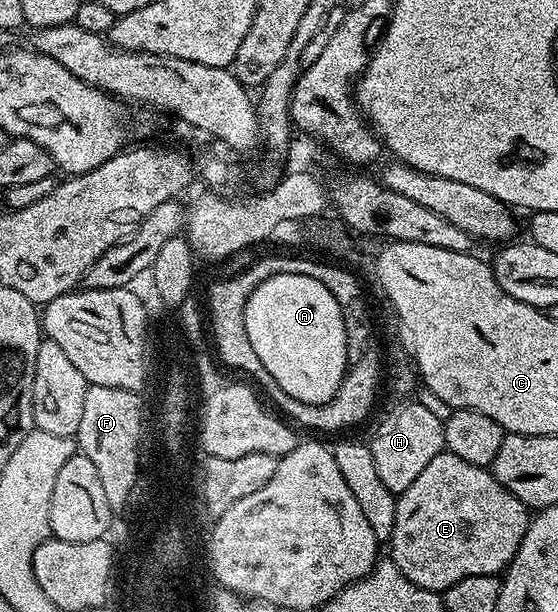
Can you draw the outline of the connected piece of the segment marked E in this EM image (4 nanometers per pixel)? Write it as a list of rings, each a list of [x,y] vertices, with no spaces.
[[[446,450],[439,452],[437,458],[433,458],[433,462],[429,462],[429,466],[425,466],[425,470],[421,470],[421,474],[417,474],[415,481],[409,485],[409,490],[398,493],[395,505],[397,506],[397,518],[393,518],[393,534],[389,541],[389,547],[391,547],[390,560],[399,567],[401,574],[405,574],[405,578],[409,578],[409,582],[413,582],[430,592],[440,594],[449,586],[472,576],[495,576],[502,573],[517,554],[519,543],[523,540],[523,535],[529,523],[527,505],[522,504],[505,486],[501,486],[501,482],[497,482],[497,478],[491,475],[487,468],[473,466],[469,462],[465,462],[465,458],[457,458],[457,454]]]

